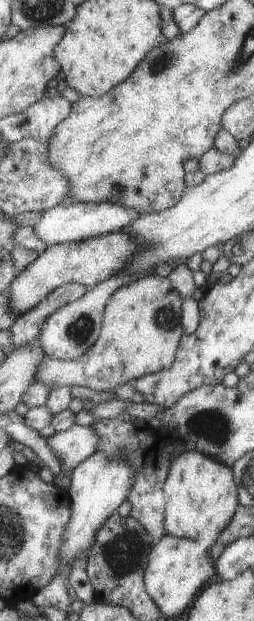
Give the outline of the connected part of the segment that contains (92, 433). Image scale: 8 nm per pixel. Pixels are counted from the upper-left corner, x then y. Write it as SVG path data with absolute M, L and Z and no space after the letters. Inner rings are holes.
M77 424L55 432L46 440L61 462L61 471L52 482L65 489L70 486L71 470L85 458L89 458L99 446L96 431L91 426Z

